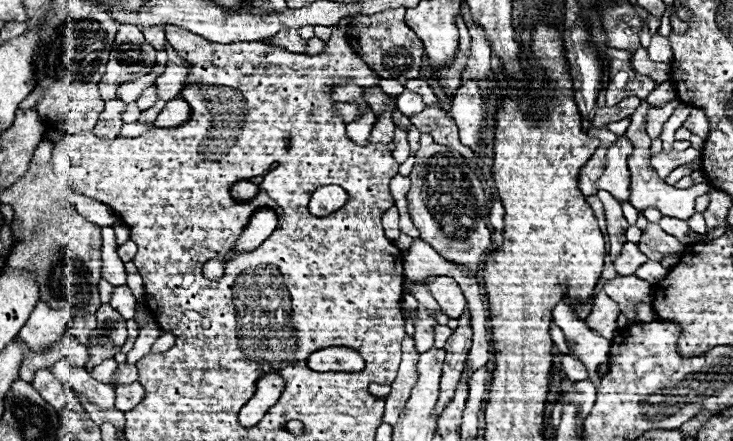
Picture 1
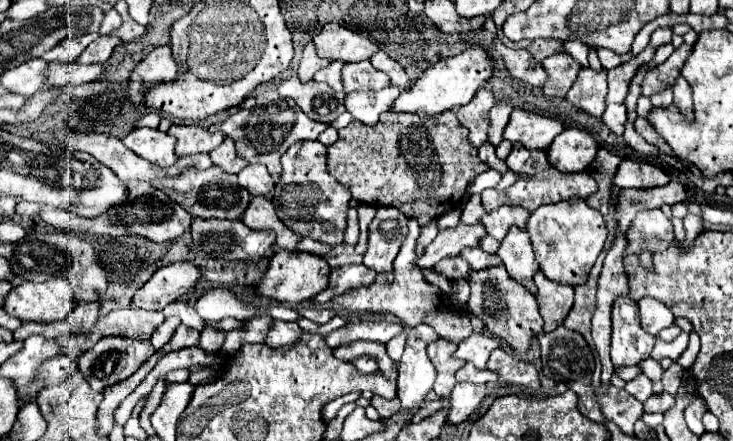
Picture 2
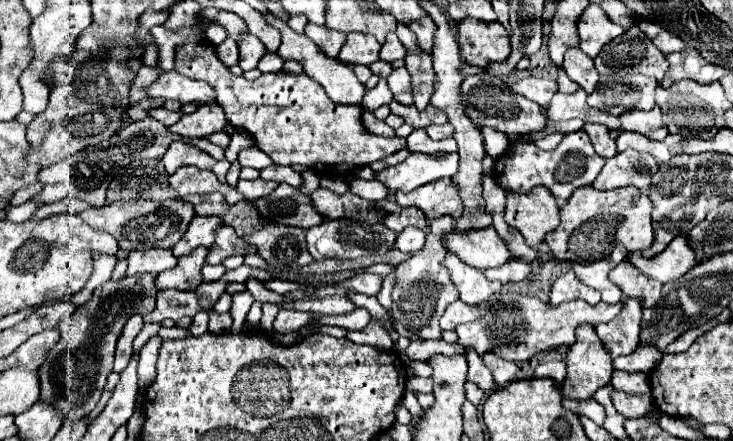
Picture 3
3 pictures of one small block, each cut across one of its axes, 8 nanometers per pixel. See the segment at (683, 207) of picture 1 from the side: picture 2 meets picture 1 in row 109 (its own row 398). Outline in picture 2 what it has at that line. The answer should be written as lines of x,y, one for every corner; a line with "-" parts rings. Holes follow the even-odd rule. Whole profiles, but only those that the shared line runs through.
644,374
636,376
634,380
626,382
626,392
630,392
634,398
638,398
640,402
646,402
652,396
652,380

